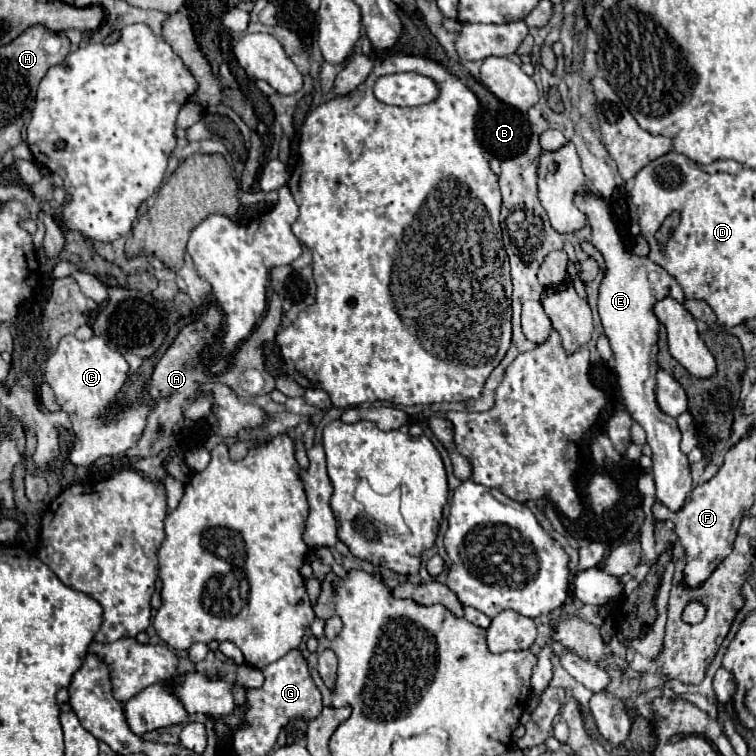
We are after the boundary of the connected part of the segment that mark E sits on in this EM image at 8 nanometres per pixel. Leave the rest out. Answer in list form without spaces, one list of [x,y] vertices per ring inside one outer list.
[[[576,193],[576,207],[586,213],[588,223],[592,227],[592,245],[602,253],[606,271],[598,291],[598,313],[604,325],[604,333],[610,339],[610,347],[616,357],[616,375],[620,385],[620,395],[630,411],[632,419],[638,421],[648,437],[648,445],[652,449],[652,472],[656,489],[656,497],[670,511],[680,511],[684,507],[686,495],[692,490],[690,464],[686,455],[680,451],[680,429],[674,417],[664,415],[654,397],[654,383],[658,371],[658,330],[660,323],[654,315],[654,303],[664,297],[684,297],[676,279],[670,277],[662,267],[652,263],[648,257],[640,257],[628,253],[622,245],[618,229],[612,221],[608,203],[592,193]]]

